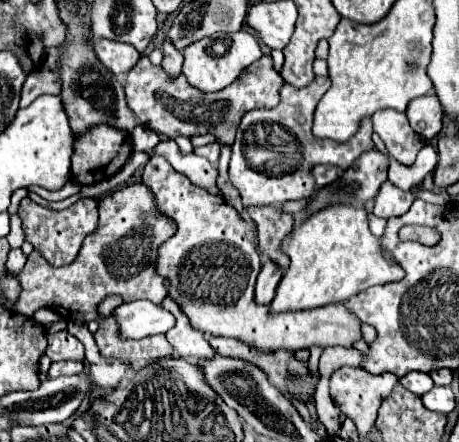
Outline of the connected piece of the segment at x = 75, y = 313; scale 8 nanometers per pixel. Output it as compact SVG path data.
M130 183L112 191L98 203L98 213L98 227L84 239L74 263L52 267L38 251L28 255L28 263L20 273L22 293L16 303L20 315L32 317L36 309L48 307L68 323L88 323L96 319L96 305L106 295L120 293L124 301L150 299L154 303L168 295L164 279L154 269L154 261L158 245L174 235L176 223L156 211L148 187Z

